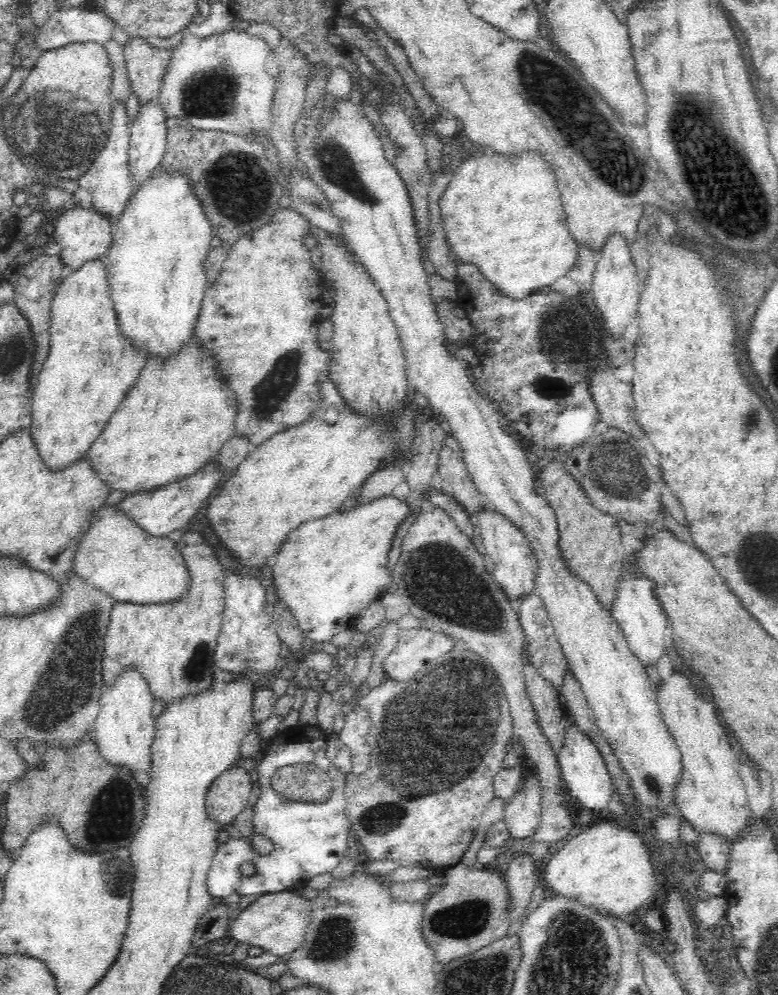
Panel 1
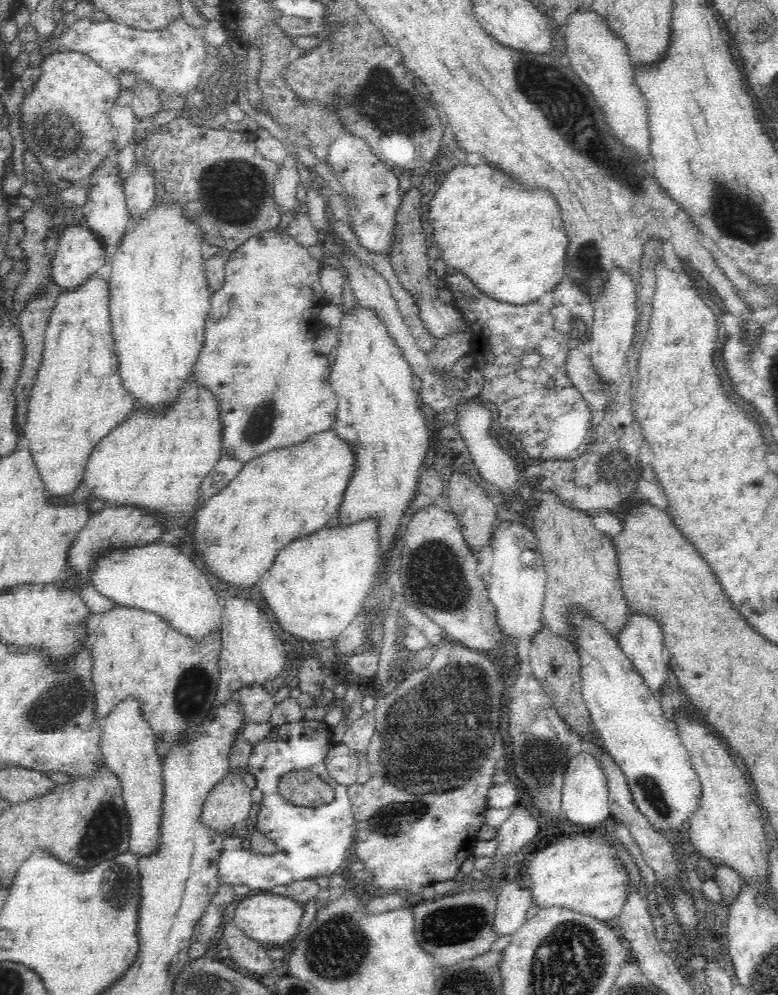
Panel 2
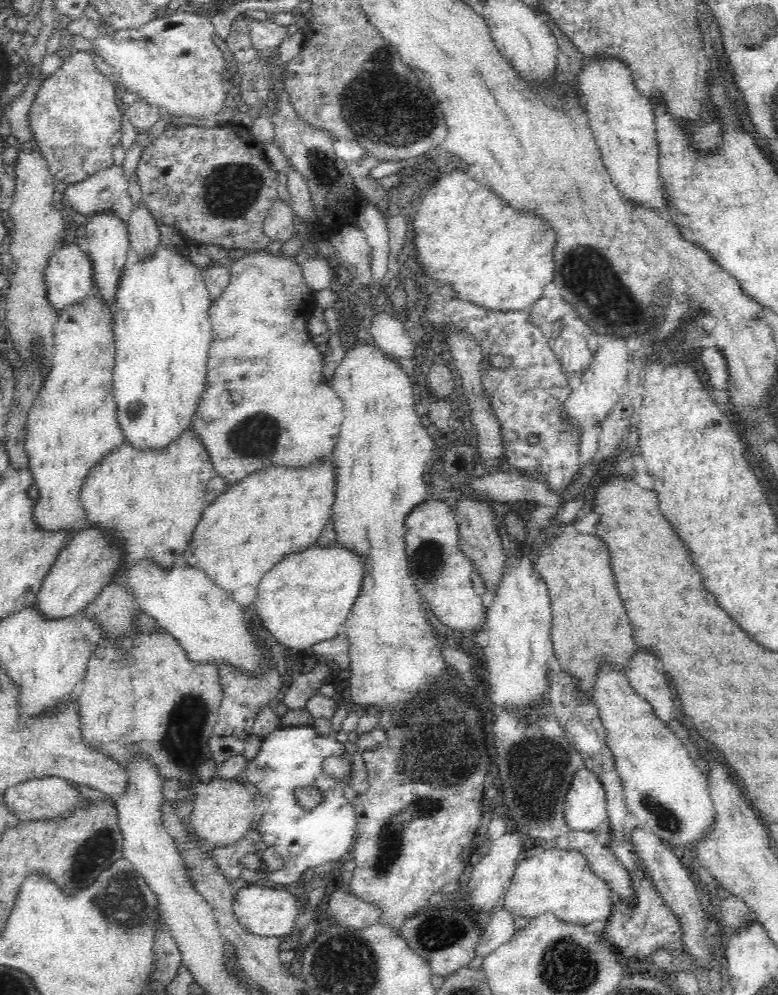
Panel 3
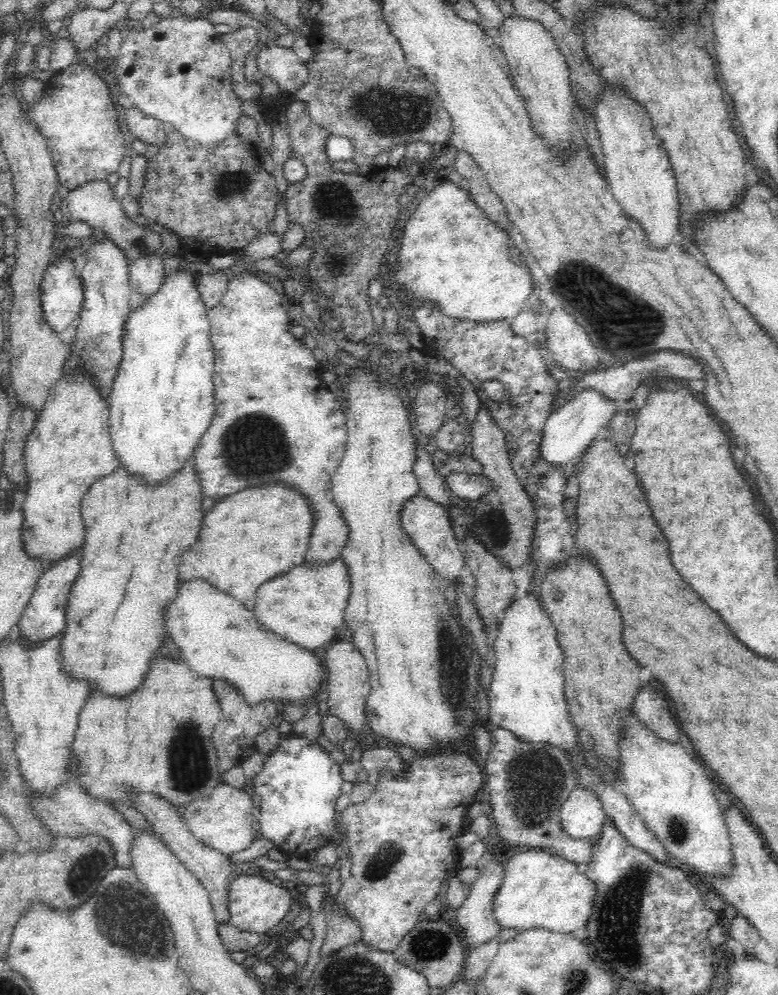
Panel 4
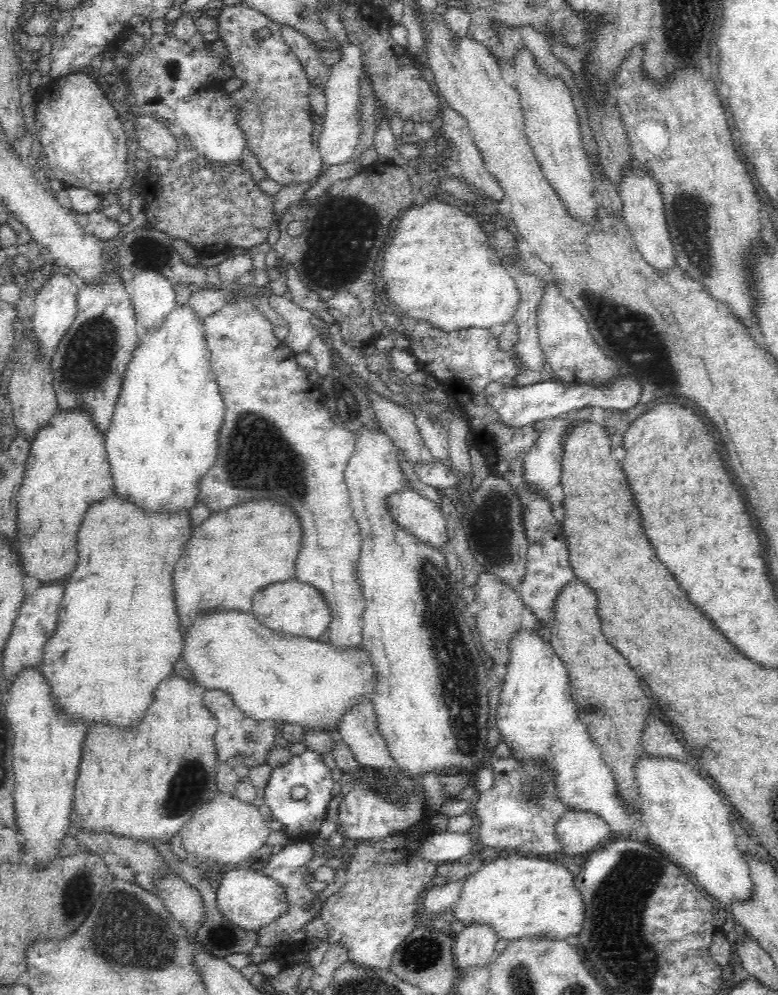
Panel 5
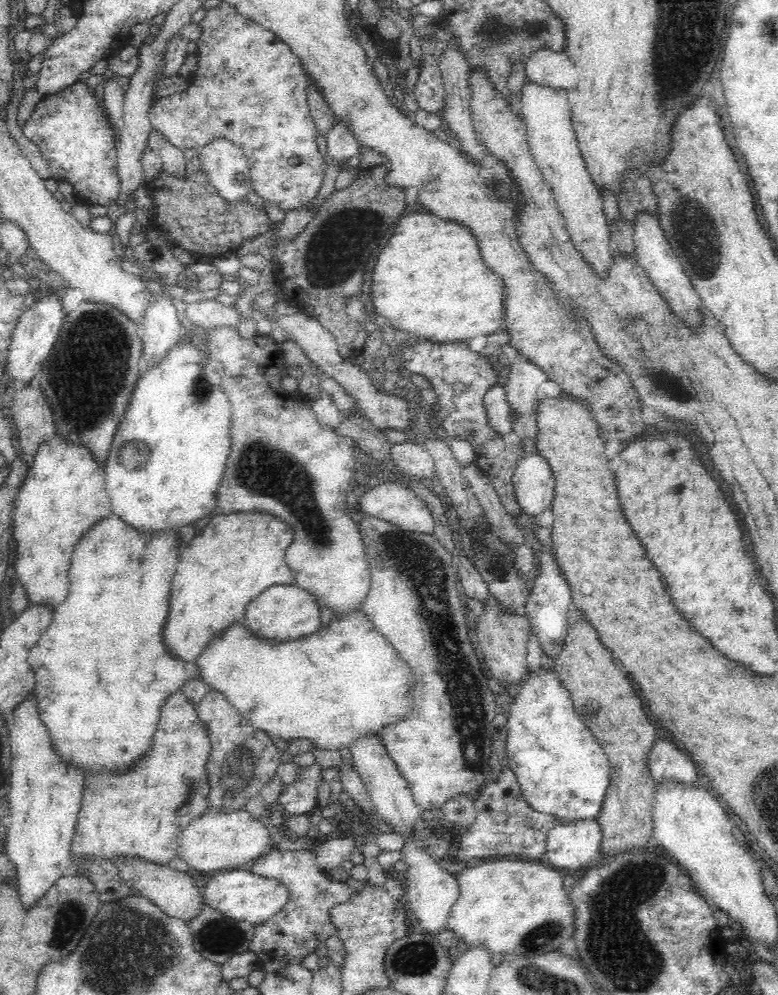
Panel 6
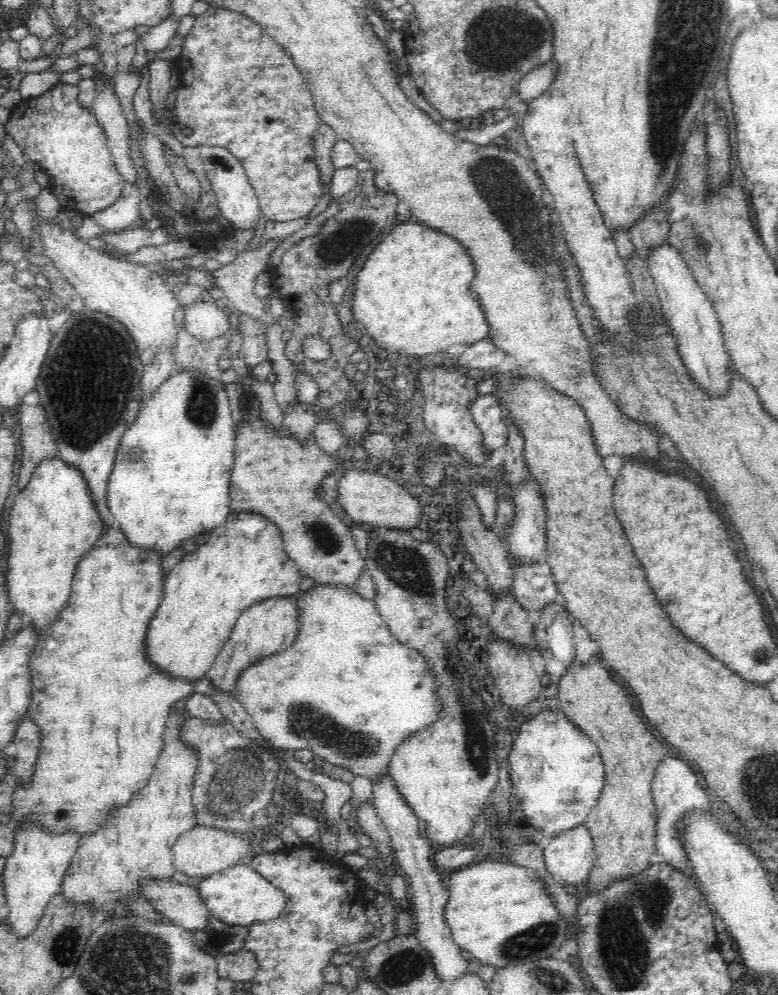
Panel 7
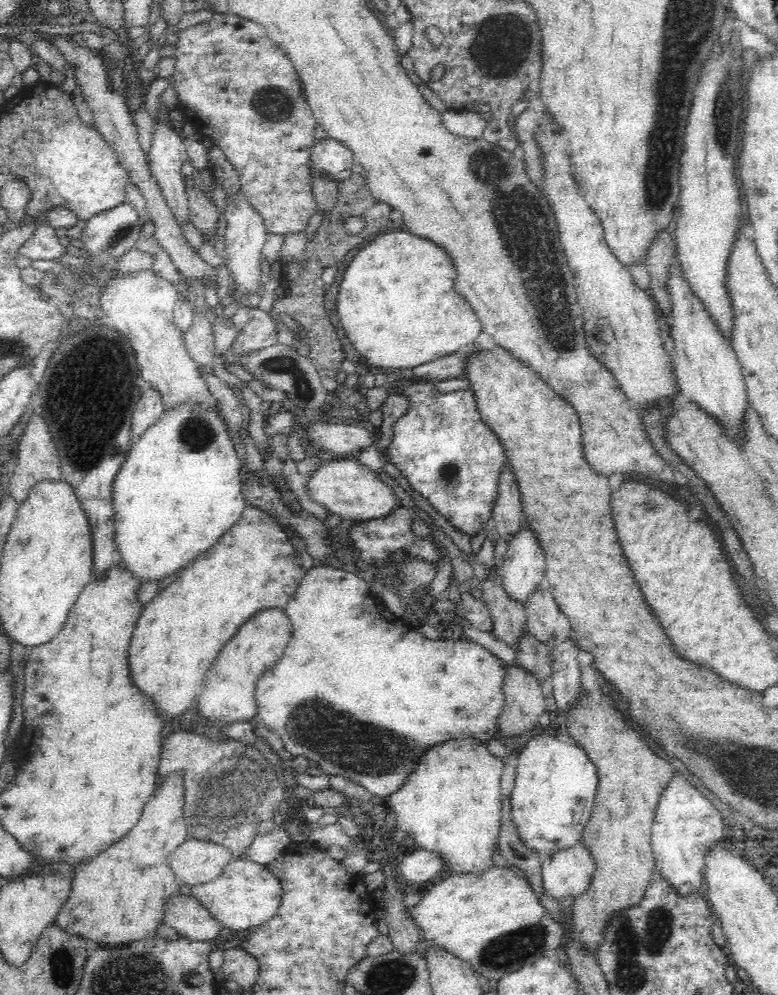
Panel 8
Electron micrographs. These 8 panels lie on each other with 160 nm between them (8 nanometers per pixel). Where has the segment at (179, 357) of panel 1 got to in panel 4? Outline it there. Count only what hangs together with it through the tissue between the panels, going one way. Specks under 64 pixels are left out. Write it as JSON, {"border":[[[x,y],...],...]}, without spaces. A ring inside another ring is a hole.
{"border":[[[192,459],[186,460],[178,472],[160,480],[158,482],[146,481],[137,476],[134,472],[129,472],[124,466],[116,468],[111,474],[106,474],[102,478],[94,481],[85,492],[81,504],[81,517],[83,518],[86,534],[82,546],[81,570],[76,583],[70,590],[68,608],[66,608],[66,628],[64,638],[62,638],[61,653],[64,657],[65,670],[76,677],[88,679],[90,688],[98,687],[110,694],[128,694],[142,682],[145,672],[149,669],[149,664],[156,654],[160,644],[161,636],[166,633],[161,619],[161,608],[174,598],[177,587],[179,586],[178,568],[183,552],[198,540],[199,532],[204,518],[202,510],[202,483],[200,474],[195,468]]]}

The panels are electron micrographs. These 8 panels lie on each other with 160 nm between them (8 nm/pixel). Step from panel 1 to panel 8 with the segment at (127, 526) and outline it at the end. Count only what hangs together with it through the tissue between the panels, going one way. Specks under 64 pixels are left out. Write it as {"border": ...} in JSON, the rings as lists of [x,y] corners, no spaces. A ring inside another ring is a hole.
{"border":[[[312,566],[305,572],[302,584],[294,592],[285,606],[286,614],[293,626],[290,642],[287,644],[281,659],[264,671],[255,684],[253,699],[256,705],[256,720],[266,724],[270,732],[274,732],[282,739],[283,748],[288,758],[302,755],[308,760],[314,760],[320,766],[321,774],[338,774],[358,782],[373,799],[385,801],[406,778],[411,766],[421,755],[421,752],[438,741],[448,740],[450,737],[465,737],[474,735],[484,741],[498,737],[498,715],[501,711],[503,696],[500,683],[503,677],[503,662],[490,654],[483,646],[472,640],[448,640],[448,638],[434,638],[426,640],[424,636],[407,630],[403,621],[371,596],[367,590],[368,584],[358,578],[351,569],[331,566]]]}

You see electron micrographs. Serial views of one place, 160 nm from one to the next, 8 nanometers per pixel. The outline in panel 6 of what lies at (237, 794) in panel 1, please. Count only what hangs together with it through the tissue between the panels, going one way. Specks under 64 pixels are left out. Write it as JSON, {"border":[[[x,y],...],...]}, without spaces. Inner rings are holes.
{"border":[[[206,807],[179,836],[177,856],[186,861],[190,871],[236,870],[249,867],[260,858],[271,839],[268,826],[244,808],[226,811],[222,807]]]}

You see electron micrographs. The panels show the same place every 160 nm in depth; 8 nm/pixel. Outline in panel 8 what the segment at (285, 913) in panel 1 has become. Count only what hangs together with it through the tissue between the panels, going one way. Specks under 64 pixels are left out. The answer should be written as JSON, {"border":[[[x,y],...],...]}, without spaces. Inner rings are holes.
{"border":[[[246,857],[232,860],[218,878],[194,885],[190,894],[208,909],[221,929],[229,928],[231,931],[244,931],[264,924],[276,915],[282,902],[280,881],[264,865]]]}

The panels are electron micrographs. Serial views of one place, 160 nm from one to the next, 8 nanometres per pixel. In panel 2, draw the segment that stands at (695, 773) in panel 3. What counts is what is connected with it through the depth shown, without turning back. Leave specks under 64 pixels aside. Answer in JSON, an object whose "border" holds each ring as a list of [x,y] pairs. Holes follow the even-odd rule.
{"border":[[[580,603],[569,608],[567,622],[580,663],[581,695],[592,727],[624,771],[638,810],[657,831],[677,832],[695,809],[701,788],[675,725],[664,717],[660,695],[646,685],[604,623],[588,615]]]}

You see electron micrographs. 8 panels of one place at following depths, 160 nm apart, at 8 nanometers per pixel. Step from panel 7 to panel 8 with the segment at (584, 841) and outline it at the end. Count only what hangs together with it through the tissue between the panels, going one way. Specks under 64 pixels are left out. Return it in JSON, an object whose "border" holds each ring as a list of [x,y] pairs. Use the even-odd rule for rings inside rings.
{"border":[[[580,840],[543,856],[542,881],[546,893],[560,900],[576,898],[590,884],[595,862],[590,849]]]}

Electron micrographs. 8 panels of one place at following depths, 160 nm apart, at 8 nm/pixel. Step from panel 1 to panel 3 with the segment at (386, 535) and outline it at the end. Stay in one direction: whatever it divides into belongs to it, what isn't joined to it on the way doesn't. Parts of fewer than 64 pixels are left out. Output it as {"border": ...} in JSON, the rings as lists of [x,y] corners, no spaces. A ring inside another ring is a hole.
{"border":[[[340,544],[320,545],[286,554],[259,583],[253,608],[263,626],[288,648],[309,648],[316,642],[346,634],[346,619],[362,590],[366,555]]]}

